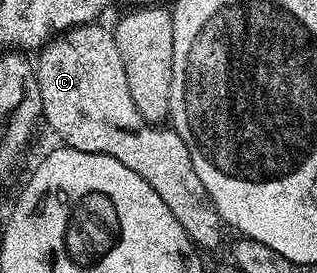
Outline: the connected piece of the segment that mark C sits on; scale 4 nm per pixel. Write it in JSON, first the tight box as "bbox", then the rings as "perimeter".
{"bbox":[35,21,223,249],"perimeter":[[[94,21],[85,23],[81,27],[74,27],[72,31],[58,34],[50,39],[44,47],[40,48],[39,54],[36,56],[38,59],[35,59],[35,70],[39,81],[39,97],[41,98],[41,114],[44,126],[46,123],[61,138],[58,140],[66,147],[79,149],[83,153],[103,153],[104,155],[115,157],[115,161],[123,161],[123,165],[127,165],[127,169],[132,169],[135,173],[139,173],[139,177],[143,177],[143,181],[147,181],[147,185],[151,185],[151,189],[155,189],[155,193],[159,193],[159,198],[167,204],[167,209],[171,209],[171,214],[175,217],[175,221],[179,221],[179,225],[183,225],[183,229],[198,248],[204,249],[204,247],[219,246],[223,224],[215,205],[207,197],[207,191],[203,189],[203,183],[199,181],[199,177],[195,174],[195,169],[191,166],[191,159],[187,157],[187,147],[183,145],[183,141],[173,131],[172,126],[158,125],[156,122],[147,120],[139,113],[139,109],[135,109],[135,103],[131,101],[131,91],[127,89],[127,75],[123,73],[123,59],[119,57],[119,49],[113,40],[113,32],[108,26],[106,28],[100,27],[99,24],[100,22]]]}

